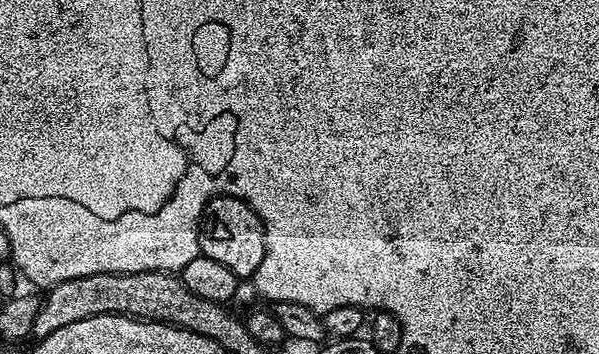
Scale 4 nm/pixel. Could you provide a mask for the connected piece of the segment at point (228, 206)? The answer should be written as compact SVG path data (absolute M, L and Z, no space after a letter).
M212 197L200 216L199 252L230 267L238 278L251 278L264 258L264 228L258 215L237 197Z

